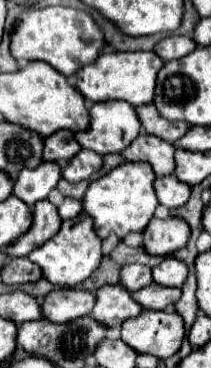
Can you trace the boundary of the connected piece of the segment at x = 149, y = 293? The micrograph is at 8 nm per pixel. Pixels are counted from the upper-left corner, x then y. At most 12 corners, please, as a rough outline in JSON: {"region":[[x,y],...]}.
{"region":[[148,285],[132,297],[146,309],[168,309],[180,299],[176,287]]}

